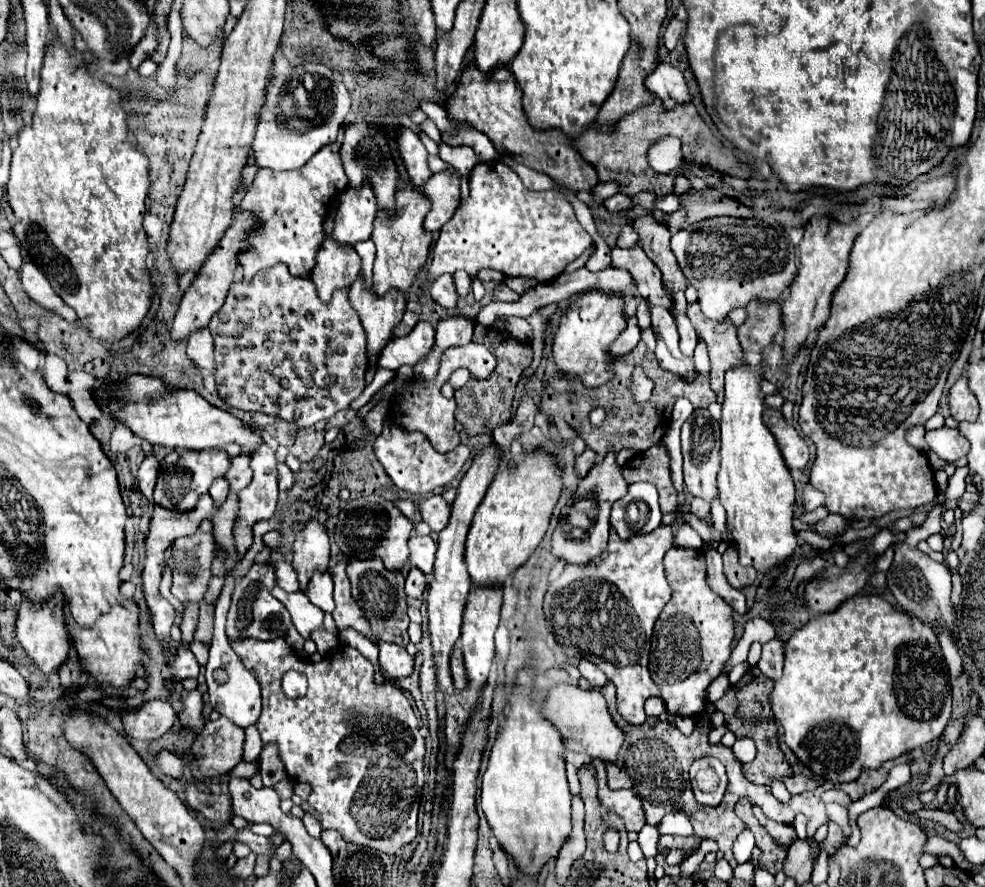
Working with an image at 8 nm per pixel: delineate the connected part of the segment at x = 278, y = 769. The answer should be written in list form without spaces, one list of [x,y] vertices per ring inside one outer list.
[[[264,745],[258,761],[260,761],[260,775],[264,787],[273,787],[280,779],[286,777],[284,763],[276,751],[276,745]]]

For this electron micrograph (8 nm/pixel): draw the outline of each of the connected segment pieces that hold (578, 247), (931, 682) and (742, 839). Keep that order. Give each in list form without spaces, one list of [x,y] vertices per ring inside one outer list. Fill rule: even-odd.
[[[494,161],[492,165],[490,165],[490,163],[478,163],[478,165],[474,167],[472,175],[470,175],[470,197],[466,199],[464,205],[458,207],[456,215],[442,227],[440,237],[438,237],[438,241],[436,241],[436,247],[434,247],[434,257],[432,257],[432,263],[430,263],[430,269],[428,269],[428,271],[430,271],[430,277],[434,279],[434,277],[438,277],[438,275],[442,275],[442,273],[454,273],[456,269],[464,269],[466,273],[476,275],[478,269],[482,269],[482,267],[492,267],[492,269],[500,271],[504,277],[528,277],[528,279],[536,279],[538,283],[548,283],[548,281],[552,281],[552,279],[556,279],[556,277],[564,271],[564,267],[566,267],[568,263],[572,263],[574,259],[578,259],[590,245],[592,245],[592,237],[590,237],[590,235],[586,233],[586,229],[578,223],[578,219],[576,219],[576,215],[574,215],[574,207],[572,207],[572,203],[566,199],[566,195],[562,195],[560,191],[530,191],[530,189],[526,189],[524,183],[522,183],[522,179],[518,177],[518,173],[516,173],[514,169],[510,169],[510,167],[506,167],[502,161]]]
[[[856,595],[854,599],[844,601],[834,613],[828,615],[818,615],[812,617],[802,629],[794,631],[794,635],[786,643],[786,665],[784,665],[784,675],[774,683],[774,689],[770,693],[770,703],[774,717],[780,721],[784,729],[784,741],[788,749],[820,779],[830,781],[834,785],[838,783],[850,783],[856,781],[858,775],[864,769],[878,769],[882,763],[896,759],[904,753],[910,753],[916,747],[922,747],[930,743],[932,739],[940,737],[948,719],[950,719],[950,705],[952,705],[952,695],[950,695],[950,677],[948,669],[938,645],[938,637],[932,627],[924,627],[920,619],[914,619],[910,615],[904,615],[896,611],[888,601],[884,601],[878,595]]]
[[[744,829],[740,835],[738,835],[738,839],[734,841],[734,857],[736,857],[736,861],[738,863],[746,863],[748,859],[750,859],[750,855],[752,855],[752,849],[754,849],[754,835],[752,835],[752,831],[750,829]]]

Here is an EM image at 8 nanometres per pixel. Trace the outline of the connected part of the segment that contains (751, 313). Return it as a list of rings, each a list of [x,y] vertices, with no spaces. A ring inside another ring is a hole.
[[[754,299],[746,305],[748,319],[742,327],[738,327],[738,339],[744,351],[764,353],[766,347],[772,343],[772,337],[782,327],[782,303],[762,303]]]

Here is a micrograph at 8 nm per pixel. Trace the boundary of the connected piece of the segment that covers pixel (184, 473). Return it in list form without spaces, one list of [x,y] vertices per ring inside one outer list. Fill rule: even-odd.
[[[208,449],[208,451],[172,451],[160,461],[158,481],[154,487],[154,501],[168,509],[188,511],[196,505],[198,497],[202,493],[208,493],[208,487],[212,481],[220,475],[224,475],[230,467],[230,457],[224,449]],[[176,453],[176,457],[174,457]]]

